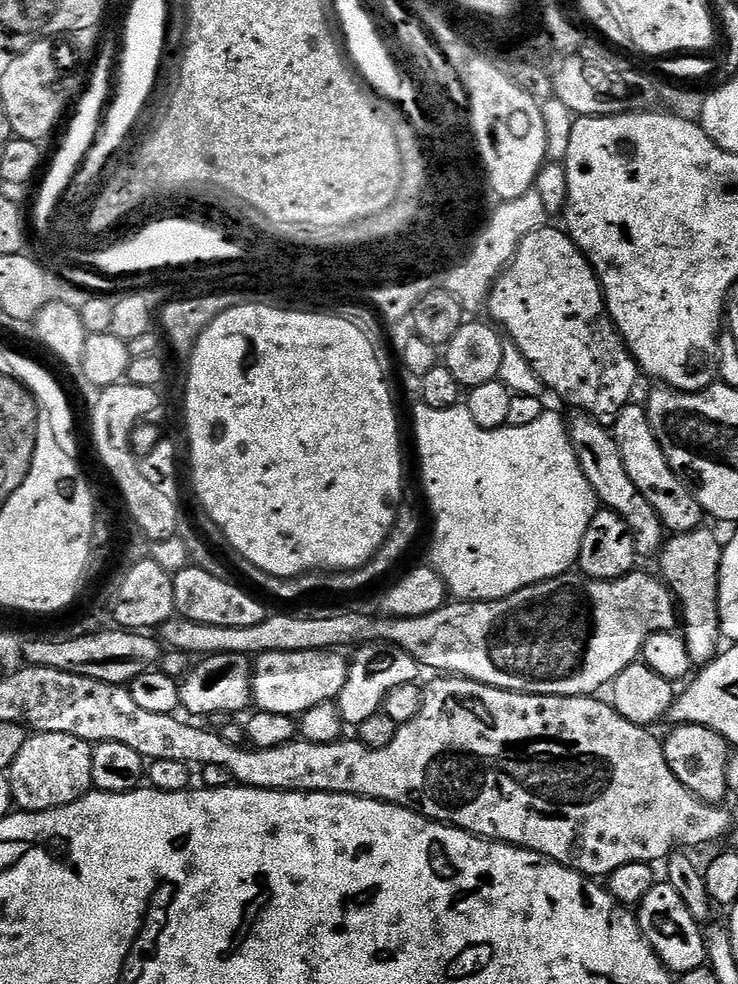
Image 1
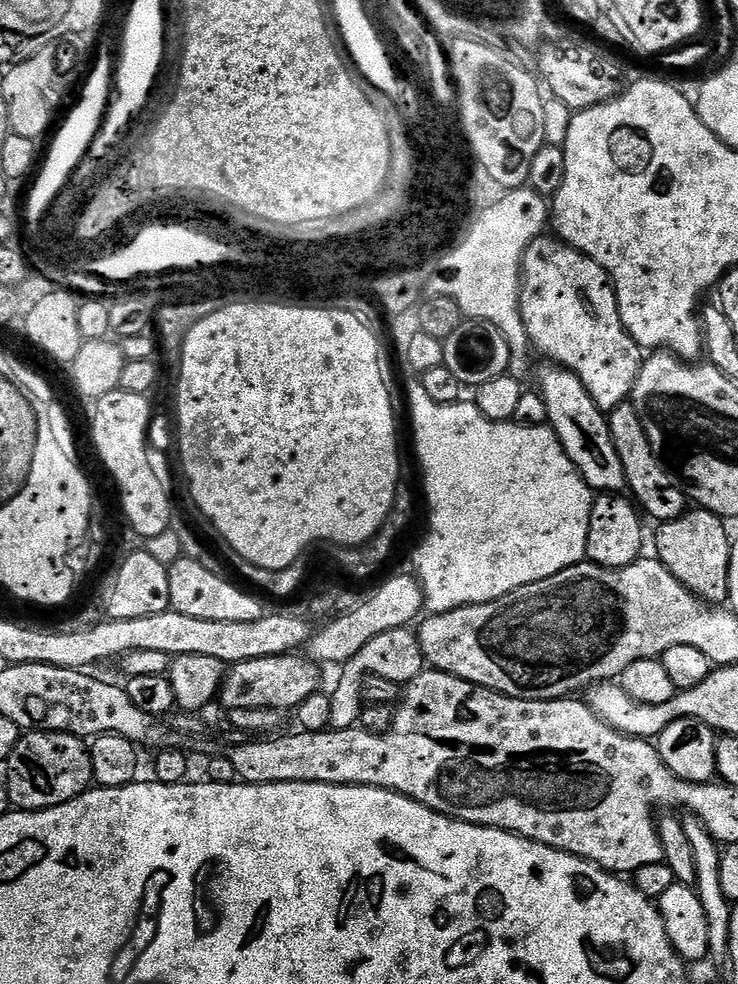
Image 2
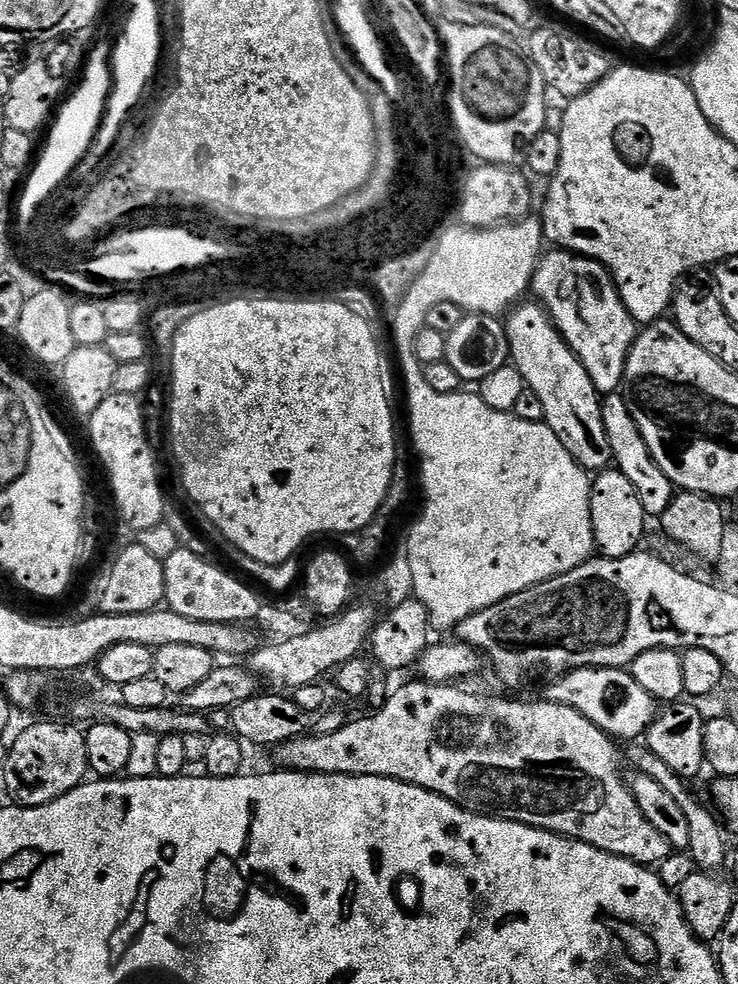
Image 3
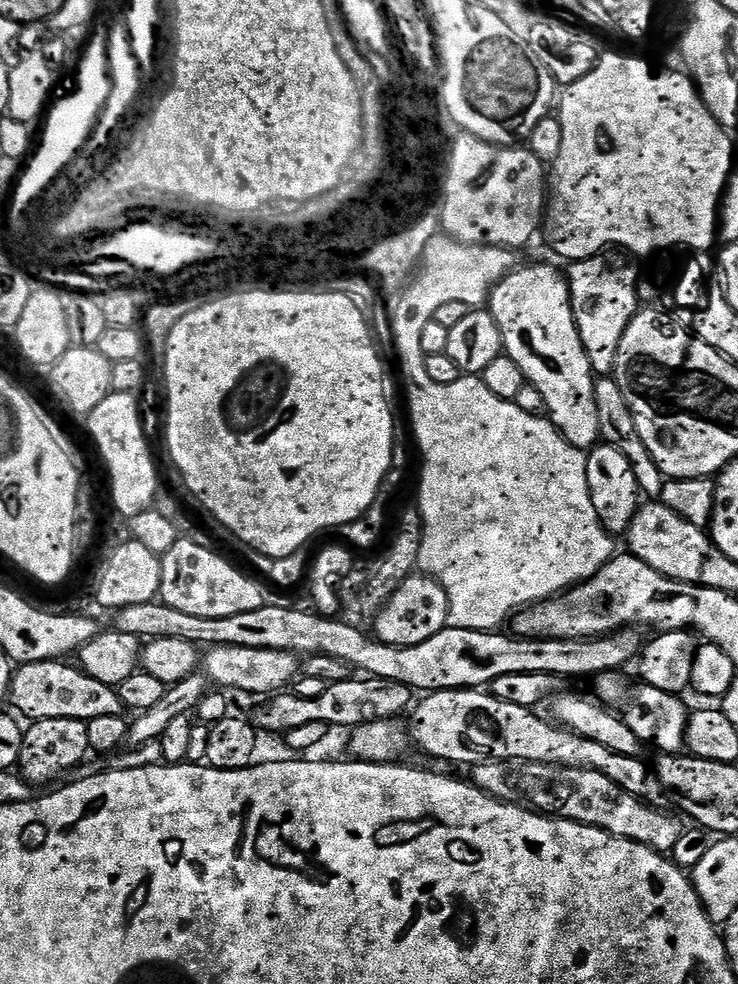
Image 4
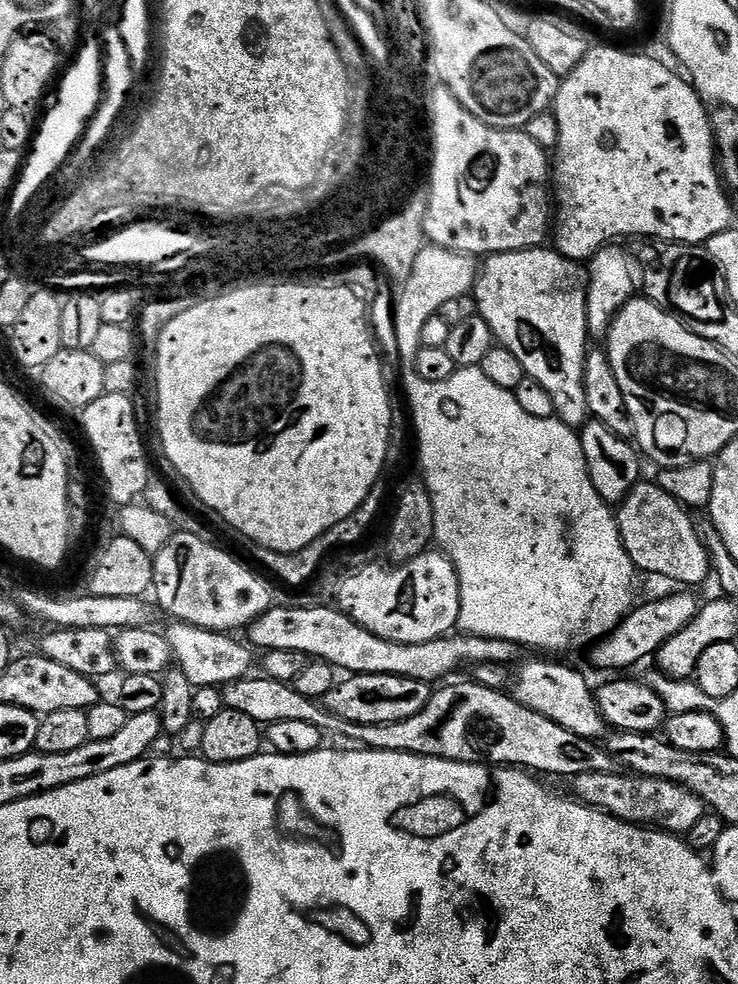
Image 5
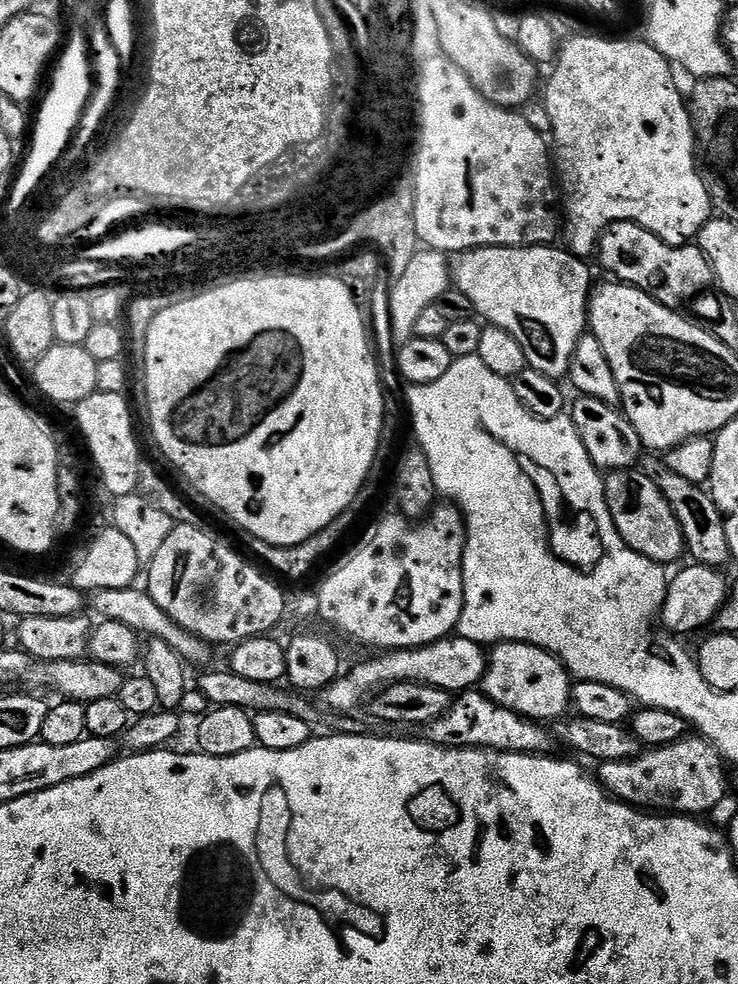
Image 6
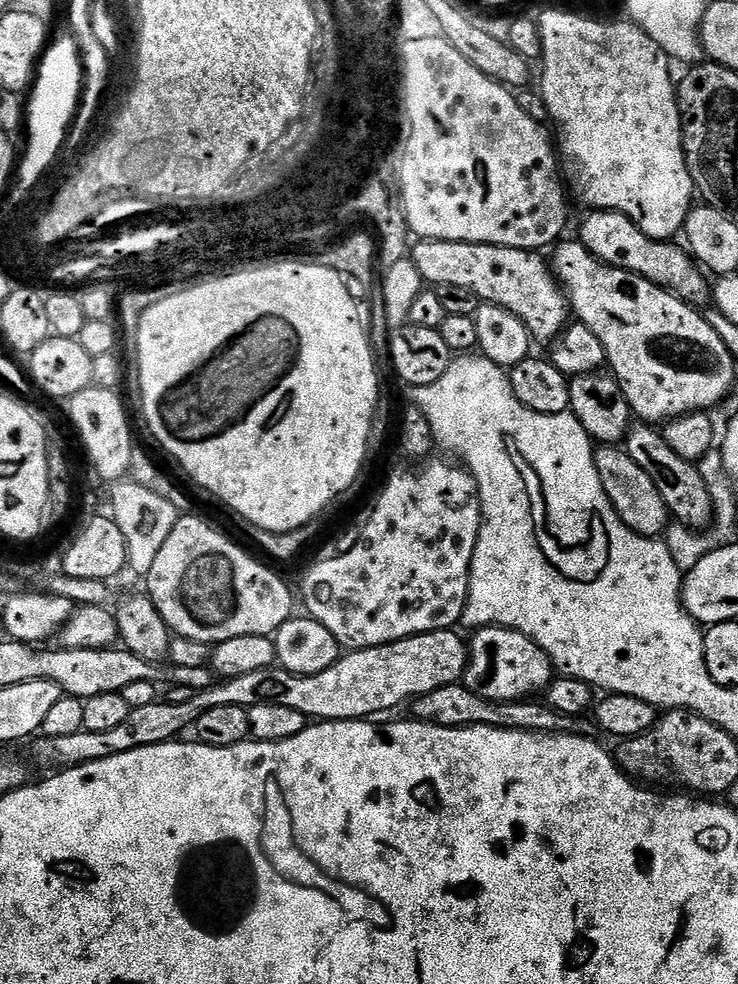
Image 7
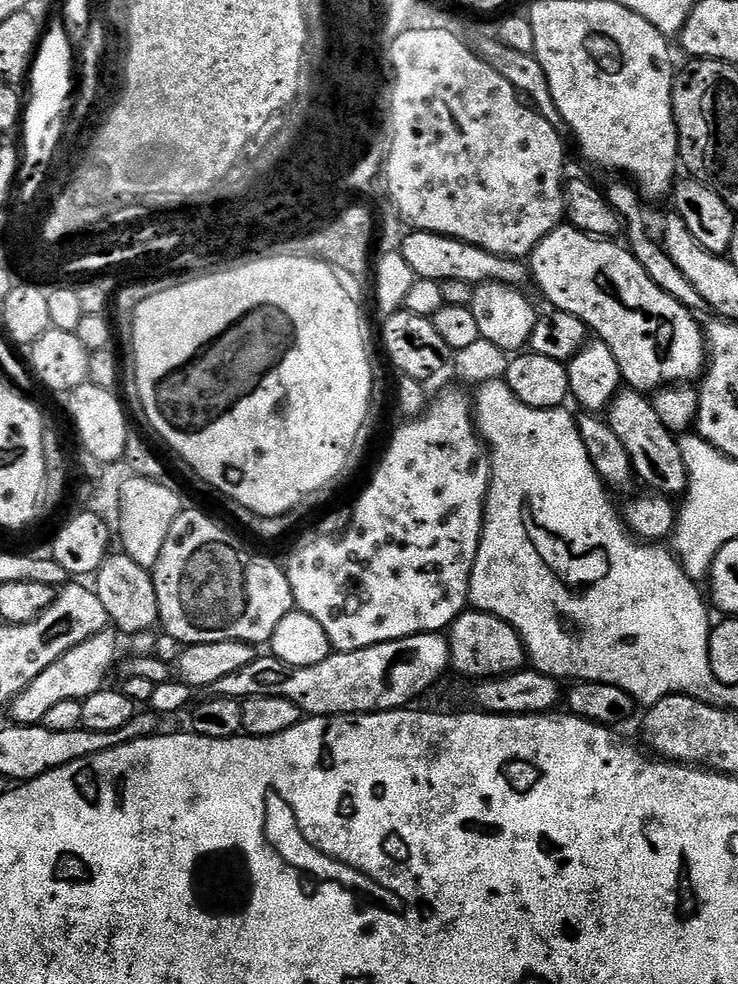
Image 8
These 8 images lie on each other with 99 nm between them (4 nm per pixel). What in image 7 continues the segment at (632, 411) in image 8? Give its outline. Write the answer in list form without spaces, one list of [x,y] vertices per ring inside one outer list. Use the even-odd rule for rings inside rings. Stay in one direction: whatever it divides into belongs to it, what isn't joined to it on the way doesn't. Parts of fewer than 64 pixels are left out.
[[[646,422],[633,423],[624,440],[625,451],[650,475],[650,480],[658,487],[658,492],[666,502],[669,515],[685,528],[705,531],[708,529],[706,527],[713,525],[714,506],[699,467],[693,461],[678,457],[678,454],[666,445],[663,433],[652,428],[655,427]]]

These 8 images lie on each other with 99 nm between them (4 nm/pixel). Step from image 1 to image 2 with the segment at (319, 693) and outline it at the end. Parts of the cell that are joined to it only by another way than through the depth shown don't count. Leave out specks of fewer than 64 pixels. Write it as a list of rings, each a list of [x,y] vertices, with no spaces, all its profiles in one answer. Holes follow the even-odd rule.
[[[300,654],[254,658],[250,662],[238,662],[225,671],[218,700],[219,703],[224,703],[224,708],[228,710],[238,707],[296,710],[306,699],[321,691],[320,672],[321,669],[317,665]]]

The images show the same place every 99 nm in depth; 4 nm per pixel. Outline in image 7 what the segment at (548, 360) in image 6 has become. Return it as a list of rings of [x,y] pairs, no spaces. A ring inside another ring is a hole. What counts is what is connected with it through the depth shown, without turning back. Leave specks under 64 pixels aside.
[[[420,240],[419,242],[413,243],[410,248],[410,258],[414,262],[414,266],[418,266],[418,274],[423,276],[429,285],[449,284],[450,286],[466,286],[466,290],[474,290],[474,294],[478,294],[480,301],[497,304],[513,312],[527,326],[533,341],[540,343],[541,340],[544,346],[548,346],[564,331],[566,325],[569,323],[570,305],[560,281],[556,279],[553,269],[550,267],[549,261],[547,259],[543,260],[540,256],[543,255],[537,254],[536,252],[523,252],[517,248],[495,248],[493,244],[463,244],[462,242],[442,242],[441,240]]]

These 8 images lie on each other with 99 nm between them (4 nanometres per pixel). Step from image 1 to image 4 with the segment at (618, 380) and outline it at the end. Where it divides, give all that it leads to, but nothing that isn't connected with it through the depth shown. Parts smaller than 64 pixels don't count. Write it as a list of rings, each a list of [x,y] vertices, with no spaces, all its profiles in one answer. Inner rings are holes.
[[[608,250],[599,256],[573,259],[566,268],[574,322],[592,363],[593,373],[600,378],[608,378],[615,373],[622,334],[626,334],[626,326],[630,326],[641,307],[640,296],[636,293],[636,272],[631,262],[623,251]]]

